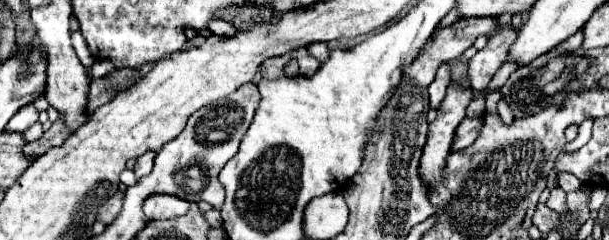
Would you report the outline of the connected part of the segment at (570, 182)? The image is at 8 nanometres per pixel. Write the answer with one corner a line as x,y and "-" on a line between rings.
561,173
559,175
559,187
565,191
565,193
571,193
571,191
579,191
579,179
575,179
573,175
569,173

